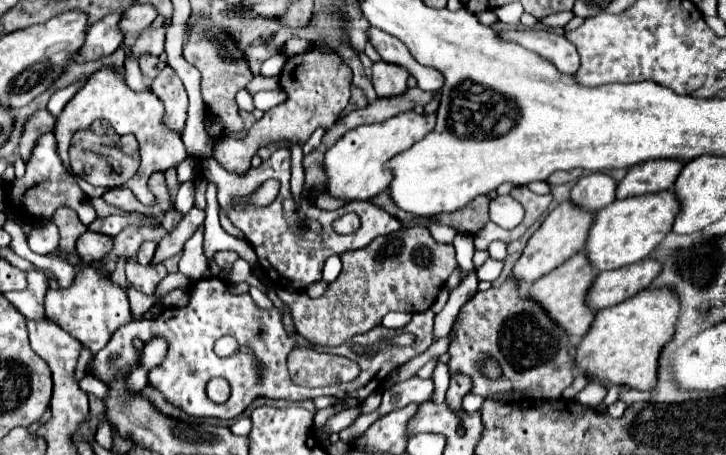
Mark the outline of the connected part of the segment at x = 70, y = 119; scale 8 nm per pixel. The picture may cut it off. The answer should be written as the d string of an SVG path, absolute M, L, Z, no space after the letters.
M102 67L90 75L90 79L84 83L84 87L68 101L68 105L64 107L64 111L56 119L54 135L58 141L58 155L62 157L64 167L70 171L68 156L72 135L78 129L86 129L96 119L108 121L116 129L116 133L132 133L140 145L140 167L138 167L138 173L127 183L127 187L144 205L152 205L154 195L146 187L148 177L154 171L166 171L168 167L172 167L172 163L180 163L188 157L180 135L168 131L162 125L162 117L164 117L164 105L152 91L132 91L126 85L124 75L120 75L112 67Z

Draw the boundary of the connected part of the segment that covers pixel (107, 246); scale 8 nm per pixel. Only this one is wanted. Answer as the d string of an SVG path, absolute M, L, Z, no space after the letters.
M86 231L76 241L76 249L78 249L78 255L82 257L82 263L88 265L90 261L100 259L102 255L106 255L112 249L112 237L102 235L102 233Z

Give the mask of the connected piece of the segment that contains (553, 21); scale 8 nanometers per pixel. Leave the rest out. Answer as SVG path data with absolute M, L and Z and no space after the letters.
M562 11L562 13L554 13L550 17L544 17L542 23L548 25L548 27L564 27L572 17L574 17L572 11Z

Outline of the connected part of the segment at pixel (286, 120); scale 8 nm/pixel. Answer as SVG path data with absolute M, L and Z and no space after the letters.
M318 41L308 53L286 61L286 65L280 73L280 87L286 91L288 99L282 105L266 111L264 117L252 125L252 129L248 131L248 135L244 139L222 137L220 141L214 143L212 157L224 169L228 169L230 173L236 173L236 175L246 173L250 169L250 159L256 155L256 151L262 145L276 143L276 141L288 141L290 145L304 145L318 127L330 129L334 125L334 121L340 117L342 109L348 105L352 71L338 53L324 55L324 53L320 53L318 45L322 45L322 41Z

